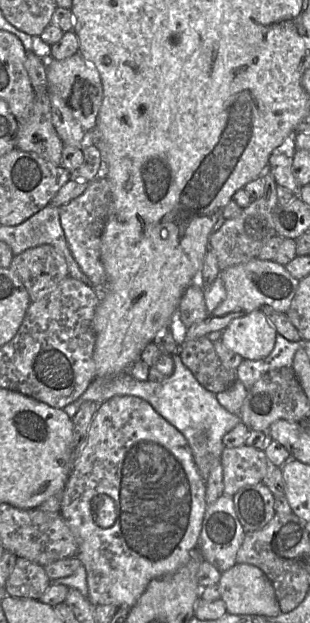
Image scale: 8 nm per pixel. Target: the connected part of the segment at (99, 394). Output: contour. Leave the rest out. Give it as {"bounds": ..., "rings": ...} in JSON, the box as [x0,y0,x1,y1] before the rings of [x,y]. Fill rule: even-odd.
{"bounds":[82,354,241,483],"rings":[[[170,354],[174,361],[173,374],[161,382],[140,381],[129,372],[111,378],[97,377],[83,393],[82,401],[102,403],[114,396],[131,395],[147,401],[154,410],[175,427],[187,440],[197,469],[207,483],[211,468],[221,462],[225,446],[223,437],[241,422],[239,414],[229,413],[217,401],[216,395],[205,389],[183,364],[178,354]]]}

